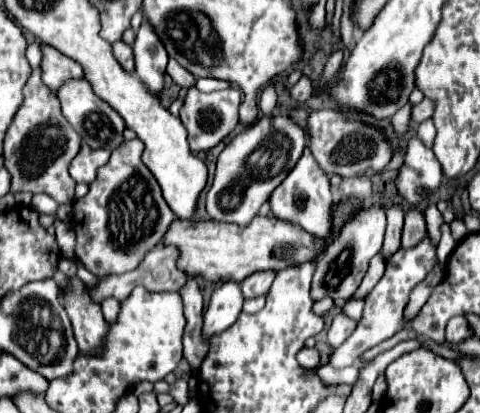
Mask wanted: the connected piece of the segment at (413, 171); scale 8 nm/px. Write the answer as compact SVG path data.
M417 136L411 138L407 146L405 162L395 180L395 186L401 198L417 206L433 190L441 186L441 180L443 180L443 172L433 150L425 148Z

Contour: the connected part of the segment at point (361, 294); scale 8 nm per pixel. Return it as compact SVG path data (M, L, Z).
M379 252L377 256L371 258L371 262L369 262L369 270L367 270L367 274L365 274L361 286L357 288L355 296L357 296L357 298L365 298L365 296L369 294L369 290L375 286L375 282L377 282L381 276L383 276L383 254Z

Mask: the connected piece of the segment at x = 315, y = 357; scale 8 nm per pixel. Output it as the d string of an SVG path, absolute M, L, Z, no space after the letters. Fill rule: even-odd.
M303 348L301 354L299 354L299 362L301 362L301 366L307 366L307 368L319 366L319 352L317 352L317 348Z

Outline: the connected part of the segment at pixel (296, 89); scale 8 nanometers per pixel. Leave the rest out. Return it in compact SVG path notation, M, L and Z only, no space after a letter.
M301 76L301 78L299 78L299 82L291 88L291 92L289 92L289 94L291 94L291 98L293 98L295 102L299 102L299 104L301 104L301 102L305 102L305 100L313 94L311 80L309 80L307 76Z

